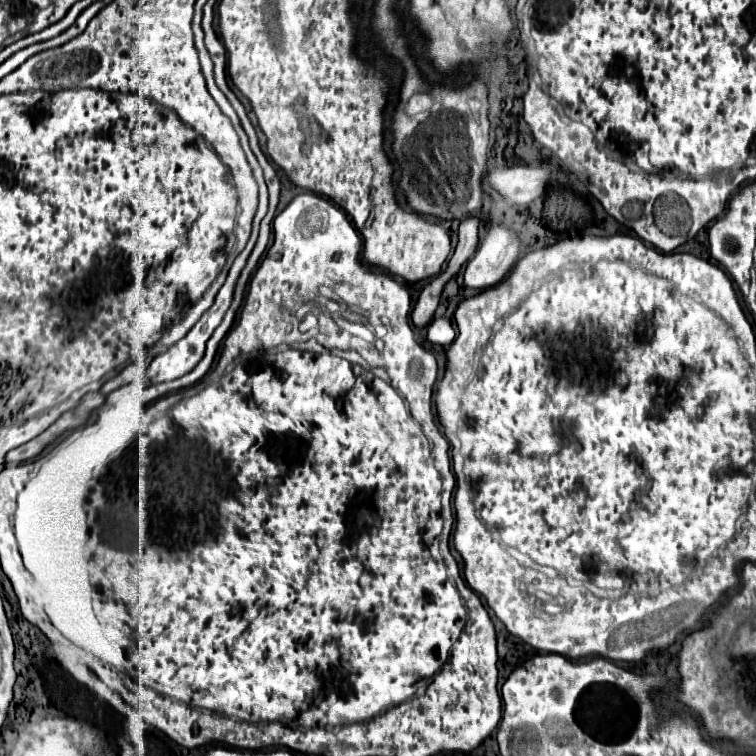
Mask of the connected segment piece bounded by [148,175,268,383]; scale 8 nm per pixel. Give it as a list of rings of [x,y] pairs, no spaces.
[[[258,175],[258,177],[254,177],[254,179],[258,181],[260,193],[258,193],[258,209],[256,209],[256,217],[254,217],[254,229],[252,229],[252,235],[250,235],[250,241],[248,241],[246,249],[236,257],[236,261],[234,261],[234,265],[232,265],[232,269],[230,269],[230,273],[228,273],[226,285],[218,291],[218,297],[214,299],[214,305],[212,305],[212,307],[210,307],[210,309],[200,317],[198,325],[194,325],[194,329],[190,329],[190,335],[182,337],[182,341],[178,341],[178,345],[172,345],[166,353],[160,353],[158,357],[152,359],[152,363],[150,363],[150,367],[148,367],[148,379],[150,379],[150,383],[164,383],[164,381],[172,381],[172,379],[178,379],[178,377],[190,373],[190,369],[194,369],[194,367],[198,365],[198,361],[204,357],[204,345],[206,345],[206,341],[210,339],[210,335],[214,333],[214,329],[220,325],[220,321],[222,321],[226,309],[230,307],[232,291],[234,291],[236,279],[238,279],[238,275],[240,275],[240,271],[242,271],[242,267],[244,267],[244,263],[246,263],[246,259],[248,259],[248,255],[250,255],[254,243],[256,243],[256,237],[258,237],[258,223],[262,221],[262,217],[264,217],[266,211],[268,211],[268,191],[266,191],[264,177]]]

